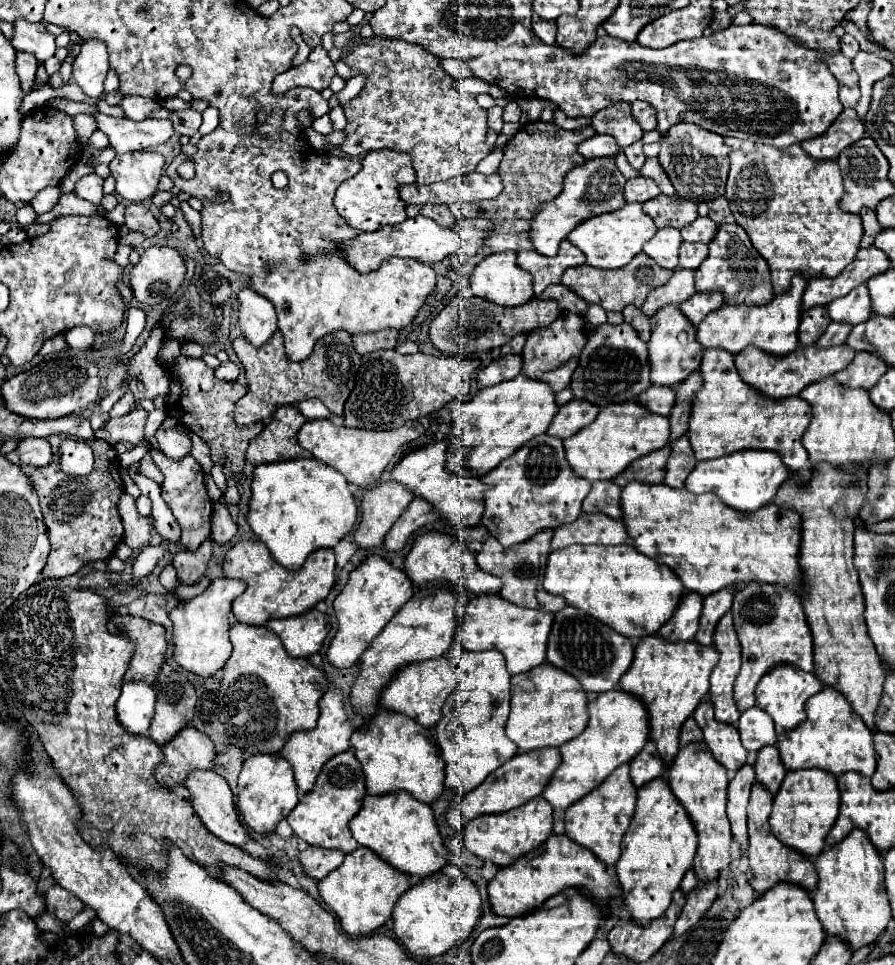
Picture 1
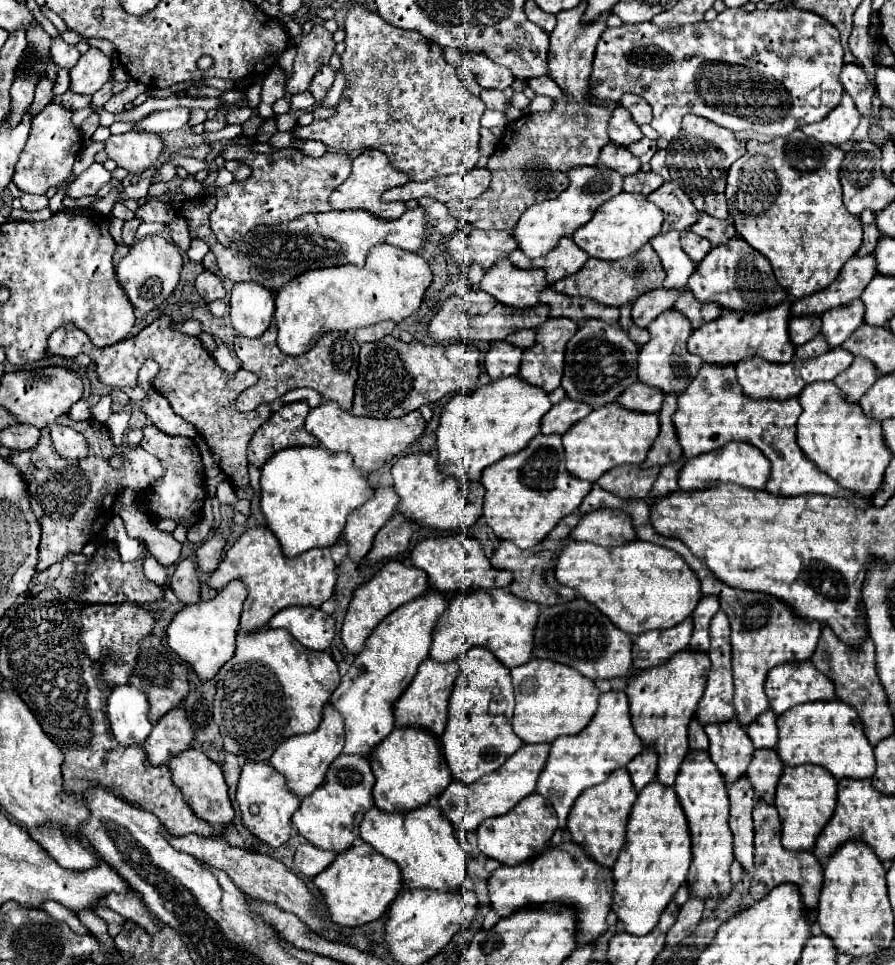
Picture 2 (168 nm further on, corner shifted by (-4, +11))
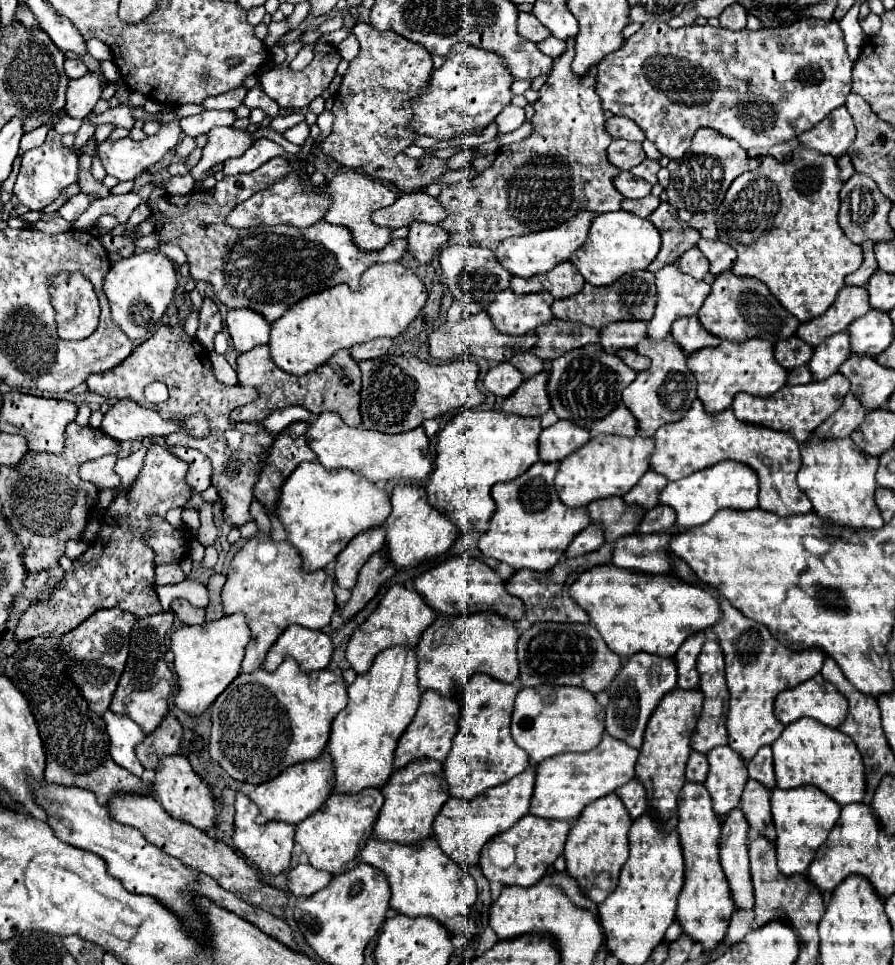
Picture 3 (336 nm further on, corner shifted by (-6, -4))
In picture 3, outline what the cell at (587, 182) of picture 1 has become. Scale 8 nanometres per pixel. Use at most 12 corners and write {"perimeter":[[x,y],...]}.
{"perimeter":[[589,211],[555,229],[509,237],[495,259],[529,279],[587,241]]}

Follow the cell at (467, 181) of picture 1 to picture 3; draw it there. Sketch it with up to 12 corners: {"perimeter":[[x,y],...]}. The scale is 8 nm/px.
{"perimeter":[[425,191],[405,193],[375,211],[371,221],[399,229],[413,221],[435,225],[447,217]]}

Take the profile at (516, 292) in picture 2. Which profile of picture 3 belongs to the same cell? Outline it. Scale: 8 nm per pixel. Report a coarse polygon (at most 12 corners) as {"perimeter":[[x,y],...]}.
{"perimeter":[[503,291],[487,307],[499,333],[525,335],[553,319],[549,291]]}

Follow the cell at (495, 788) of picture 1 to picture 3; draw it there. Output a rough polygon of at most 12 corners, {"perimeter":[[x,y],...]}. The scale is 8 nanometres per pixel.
{"perimeter":[[535,765],[433,823],[441,851],[475,867],[491,837],[529,813]]}

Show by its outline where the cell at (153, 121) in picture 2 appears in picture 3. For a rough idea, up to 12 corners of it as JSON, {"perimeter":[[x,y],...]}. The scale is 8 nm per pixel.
{"perimeter":[[205,111],[185,117],[181,129],[189,137],[209,133],[217,125],[233,125],[233,111]]}

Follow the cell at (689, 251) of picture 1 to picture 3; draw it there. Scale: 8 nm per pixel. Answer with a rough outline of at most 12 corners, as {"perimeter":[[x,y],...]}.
{"perimeter":[[693,247],[679,257],[679,269],[695,279],[709,273],[707,259]]}

